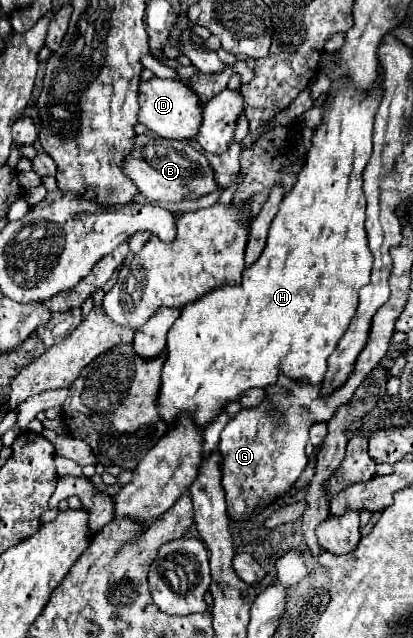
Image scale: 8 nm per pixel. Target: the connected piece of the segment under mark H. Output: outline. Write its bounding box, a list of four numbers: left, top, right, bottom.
[160,72,384,430]

